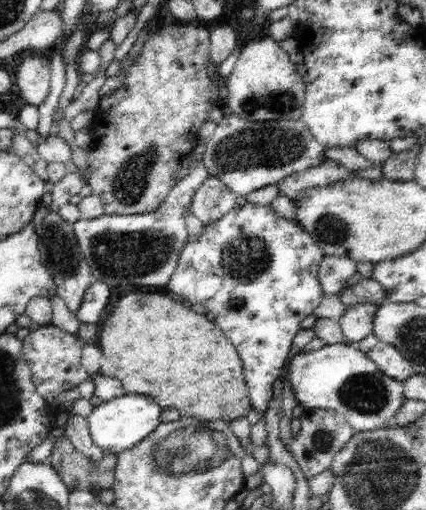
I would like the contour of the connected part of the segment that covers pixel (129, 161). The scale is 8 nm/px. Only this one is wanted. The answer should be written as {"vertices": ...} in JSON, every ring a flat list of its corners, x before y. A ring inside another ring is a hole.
{"vertices":[[174,23,148,36,141,55,126,72,119,88,101,98,94,121,89,126,94,137,88,151,86,170,90,173,91,192,101,197,105,214,151,213,168,196,175,184,177,171,194,152,197,132,209,119,209,110,216,104,222,105,219,81,209,76,209,66,216,67,212,61,209,27]]}

